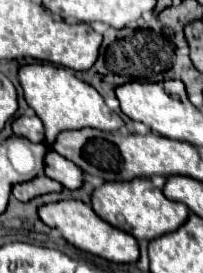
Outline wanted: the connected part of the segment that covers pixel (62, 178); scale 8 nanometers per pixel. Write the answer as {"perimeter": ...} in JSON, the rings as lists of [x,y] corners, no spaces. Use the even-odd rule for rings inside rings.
{"perimeter":[[[49,151],[45,157],[45,175],[59,181],[67,189],[81,189],[83,185],[83,171],[55,151]]]}

